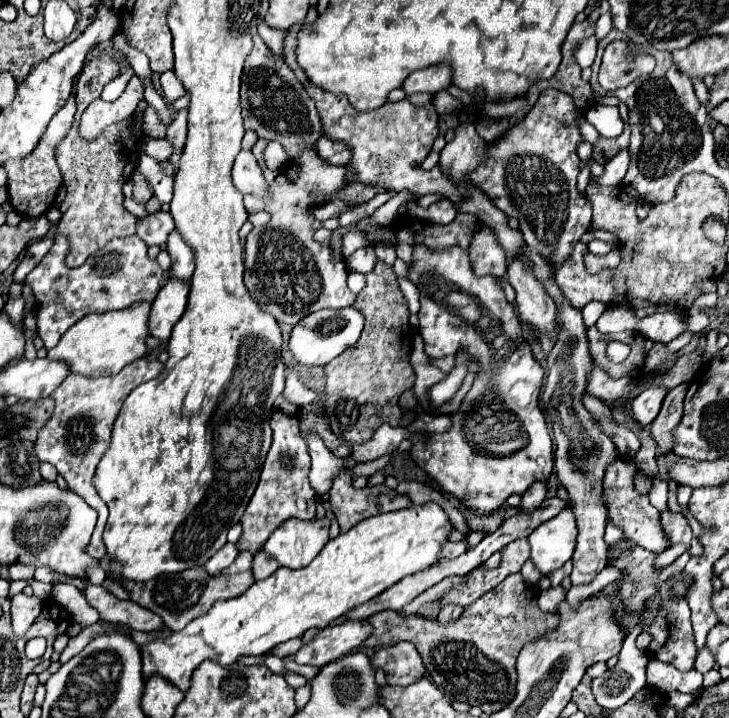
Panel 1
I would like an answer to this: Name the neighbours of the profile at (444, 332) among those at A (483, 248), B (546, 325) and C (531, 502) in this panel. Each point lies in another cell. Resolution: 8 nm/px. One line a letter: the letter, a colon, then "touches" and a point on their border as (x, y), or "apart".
A: touches (477, 274)
B: touches (517, 313)
C: touches (534, 483)

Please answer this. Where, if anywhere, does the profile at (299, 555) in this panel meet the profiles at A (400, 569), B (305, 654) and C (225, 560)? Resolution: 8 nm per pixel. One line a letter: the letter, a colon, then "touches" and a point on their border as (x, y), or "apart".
A: touches (308, 563)
B: apart
C: apart

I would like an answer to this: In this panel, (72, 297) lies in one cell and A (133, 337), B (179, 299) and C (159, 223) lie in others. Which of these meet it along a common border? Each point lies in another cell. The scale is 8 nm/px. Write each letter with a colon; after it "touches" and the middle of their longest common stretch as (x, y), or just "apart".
A: touches (98, 313)
B: touches (159, 288)
C: touches (142, 239)

